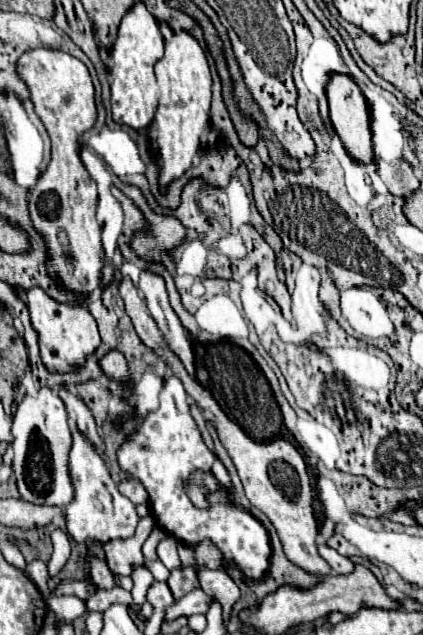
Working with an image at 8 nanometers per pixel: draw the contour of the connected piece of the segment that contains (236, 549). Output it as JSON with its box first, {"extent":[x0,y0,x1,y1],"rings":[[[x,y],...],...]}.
{"extent":[117,377,271,581],"rings":[[[177,377],[165,379],[159,397],[159,409],[149,413],[139,423],[139,427],[123,441],[123,445],[117,451],[117,461],[121,471],[143,483],[143,487],[149,493],[151,515],[167,535],[191,547],[203,541],[211,541],[211,545],[221,551],[223,561],[235,563],[249,581],[259,581],[267,573],[271,557],[269,535],[265,527],[257,519],[253,519],[249,511],[235,507],[227,491],[223,489],[207,493],[207,509],[197,509],[189,501],[185,483],[191,479],[193,471],[211,473],[215,455],[203,443],[201,431],[187,403],[185,387],[183,383],[179,383]]]}

